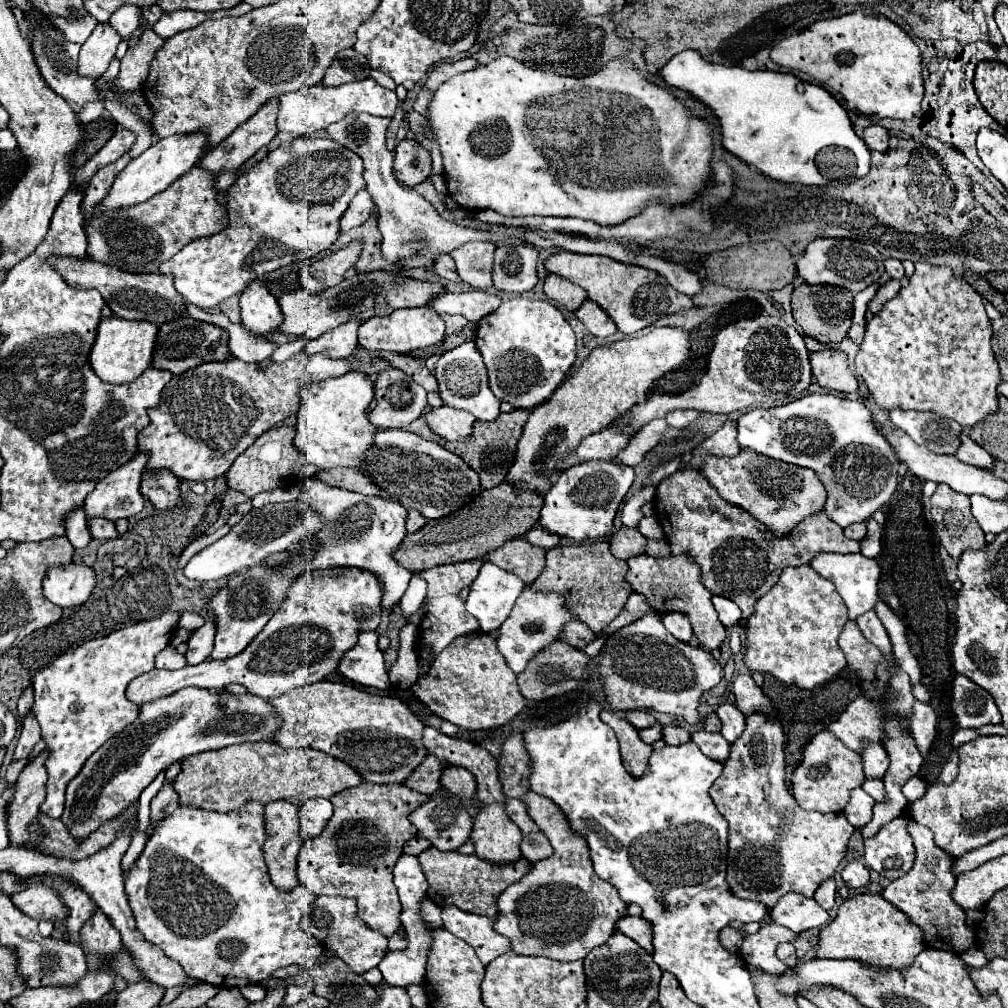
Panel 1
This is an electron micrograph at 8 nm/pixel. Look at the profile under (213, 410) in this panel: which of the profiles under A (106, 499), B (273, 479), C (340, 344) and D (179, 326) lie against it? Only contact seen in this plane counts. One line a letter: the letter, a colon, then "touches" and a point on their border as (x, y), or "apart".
A: touches (146, 456)
B: touches (250, 446)
C: touches (326, 354)
D: touches (200, 364)

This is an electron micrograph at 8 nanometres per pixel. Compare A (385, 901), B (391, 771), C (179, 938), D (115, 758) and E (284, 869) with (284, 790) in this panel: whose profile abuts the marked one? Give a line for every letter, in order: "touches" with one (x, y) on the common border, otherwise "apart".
A: touches (345, 789)
B: touches (323, 752)
C: touches (223, 812)
D: touches (226, 746)
E: touches (283, 798)

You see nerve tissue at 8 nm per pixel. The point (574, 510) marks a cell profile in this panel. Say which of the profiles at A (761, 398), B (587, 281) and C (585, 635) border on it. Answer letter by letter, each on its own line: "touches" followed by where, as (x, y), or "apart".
A: touches (600, 460)
B: apart
C: apart

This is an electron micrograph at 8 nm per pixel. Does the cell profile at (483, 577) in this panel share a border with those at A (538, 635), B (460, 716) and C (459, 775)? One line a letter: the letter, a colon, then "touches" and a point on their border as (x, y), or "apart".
A: touches (511, 610)
B: touches (487, 632)
C: apart

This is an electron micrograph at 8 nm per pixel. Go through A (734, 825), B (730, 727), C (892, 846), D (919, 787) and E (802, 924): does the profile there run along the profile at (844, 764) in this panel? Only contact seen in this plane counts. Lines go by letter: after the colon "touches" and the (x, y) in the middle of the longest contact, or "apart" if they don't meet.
A: touches (809, 809)
B: apart
C: apart
D: apart
E: apart

